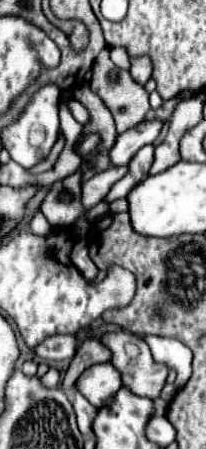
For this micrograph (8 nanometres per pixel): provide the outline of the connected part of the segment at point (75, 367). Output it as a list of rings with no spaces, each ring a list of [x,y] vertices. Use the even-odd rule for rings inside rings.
[[[87,339],[79,345],[71,365],[69,365],[69,371],[65,373],[65,379],[61,383],[61,387],[69,393],[75,385],[75,379],[79,379],[79,375],[91,367],[91,365],[97,365],[97,363],[105,363],[105,361],[111,361],[111,351],[107,351],[107,347],[103,347],[99,343],[99,339]]]

